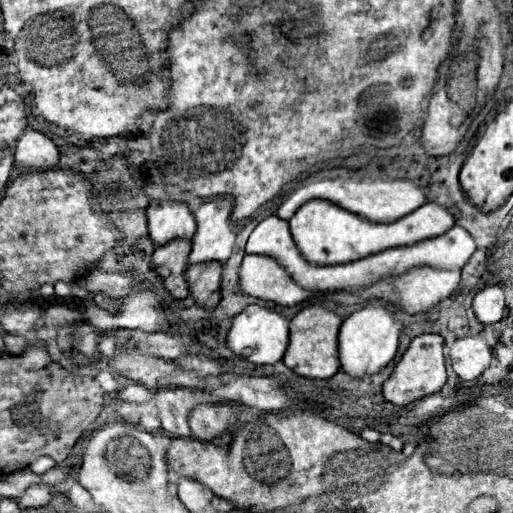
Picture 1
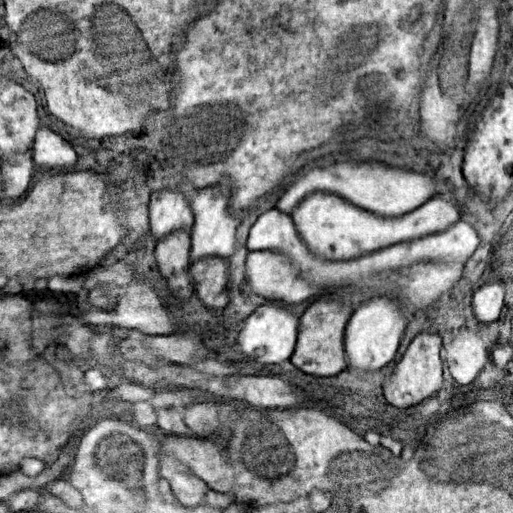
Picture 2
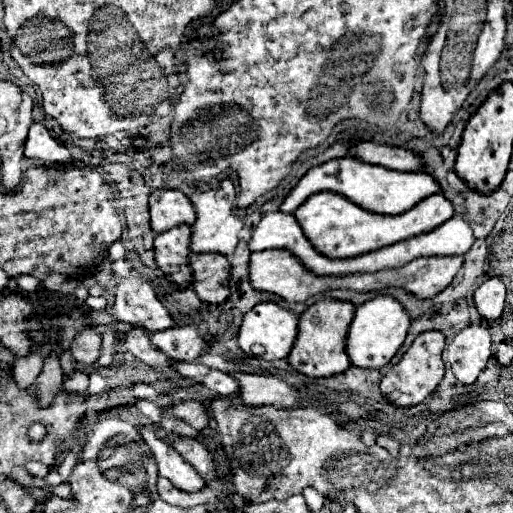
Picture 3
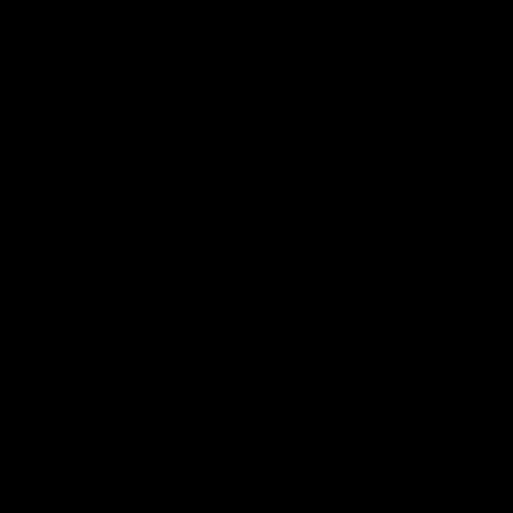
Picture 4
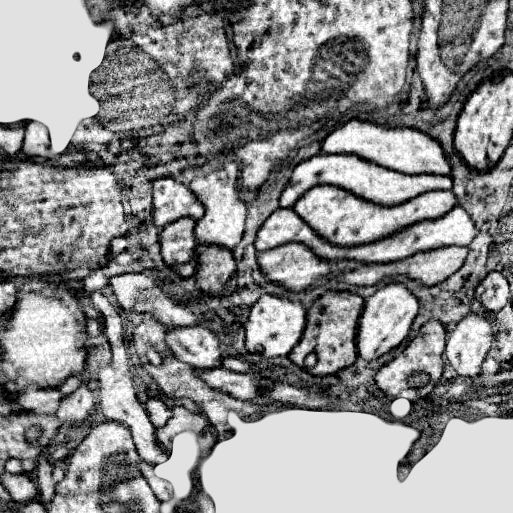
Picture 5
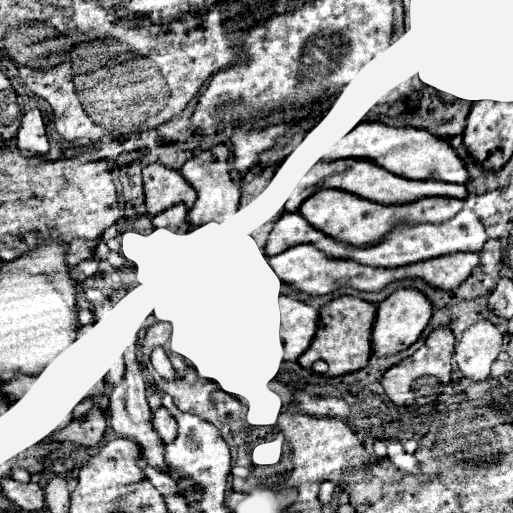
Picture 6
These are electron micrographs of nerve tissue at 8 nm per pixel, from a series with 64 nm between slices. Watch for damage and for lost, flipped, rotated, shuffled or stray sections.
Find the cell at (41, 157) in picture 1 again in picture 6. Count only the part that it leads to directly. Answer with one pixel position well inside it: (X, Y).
(32, 136)

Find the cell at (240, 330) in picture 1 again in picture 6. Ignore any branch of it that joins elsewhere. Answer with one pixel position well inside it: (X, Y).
(286, 327)

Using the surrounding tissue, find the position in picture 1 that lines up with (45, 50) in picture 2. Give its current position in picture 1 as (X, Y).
(41, 56)

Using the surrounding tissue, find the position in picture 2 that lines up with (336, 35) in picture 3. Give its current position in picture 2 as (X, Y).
(333, 26)

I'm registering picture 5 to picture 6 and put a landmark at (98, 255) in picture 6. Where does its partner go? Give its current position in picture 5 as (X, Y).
(109, 266)

